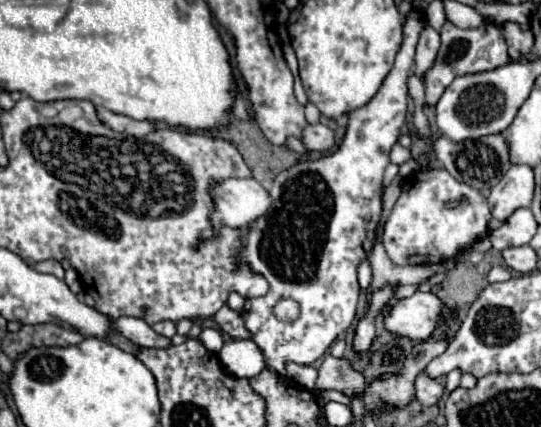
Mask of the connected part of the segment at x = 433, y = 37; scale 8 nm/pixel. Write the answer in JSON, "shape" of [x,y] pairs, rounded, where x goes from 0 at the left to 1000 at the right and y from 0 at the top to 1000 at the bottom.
{"shape":[[[789,52],[778,70],[771,126],[767,126],[767,173],[771,178],[782,178],[797,159],[797,150],[811,122],[811,94],[815,94],[811,75]]]}

